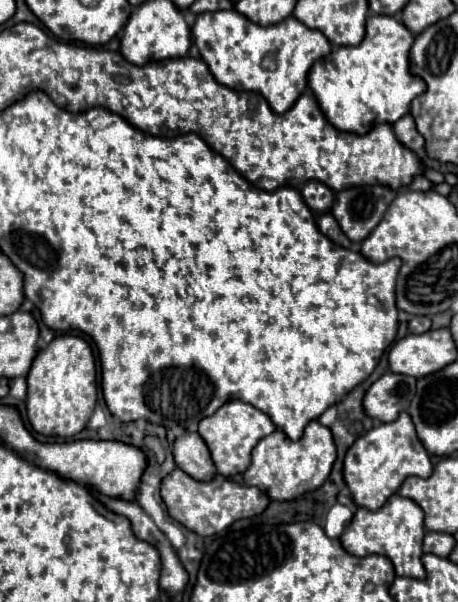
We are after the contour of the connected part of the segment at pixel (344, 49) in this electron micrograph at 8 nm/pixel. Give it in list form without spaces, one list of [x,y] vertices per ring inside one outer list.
[[[370,16],[366,24],[366,38],[360,46],[338,46],[332,54],[324,56],[312,66],[308,76],[308,86],[312,88],[320,108],[326,118],[344,132],[368,134],[376,124],[394,124],[410,110],[410,102],[426,90],[426,84],[420,76],[410,72],[410,48],[414,44],[414,34],[392,16]]]

